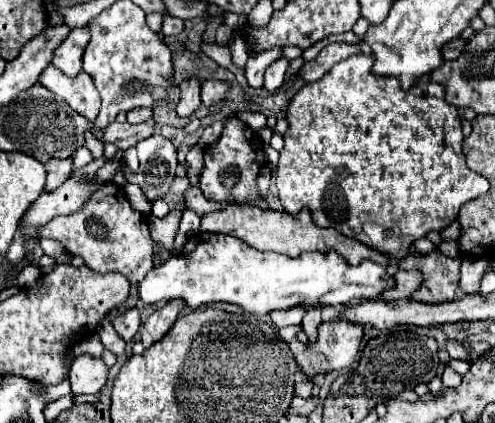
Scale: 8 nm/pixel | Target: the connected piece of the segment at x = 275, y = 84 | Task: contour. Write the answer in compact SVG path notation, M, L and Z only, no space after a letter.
M281 56L279 60L275 60L275 62L265 70L265 84L263 84L263 88L265 88L267 92L275 92L275 90L283 84L283 76L285 76L287 66L289 66L289 60Z

